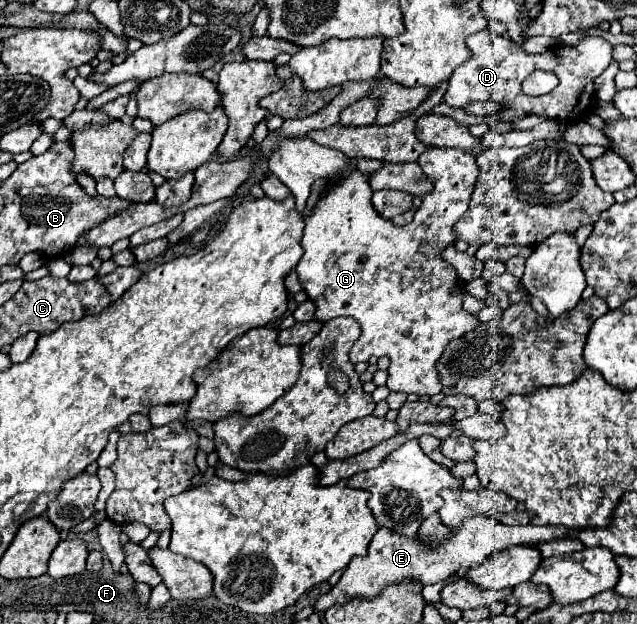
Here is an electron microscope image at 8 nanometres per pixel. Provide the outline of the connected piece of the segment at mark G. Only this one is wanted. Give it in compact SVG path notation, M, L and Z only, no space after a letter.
M285 138L279 148L273 150L269 158L269 170L291 190L297 202L297 210L305 212L309 194L313 190L315 180L325 180L329 188L313 206L313 212L305 216L303 230L303 256L295 268L299 274L299 282L309 298L317 304L315 320L327 322L339 316L351 316L361 324L361 336L349 352L353 364L367 362L371 356L389 356L389 378L387 388L391 392L405 392L417 396L435 396L441 392L441 378L437 374L437 362L453 338L461 338L467 332L475 330L481 322L461 308L461 296L451 294L453 284L459 280L453 266L449 266L441 258L441 250L455 242L453 226L465 214L471 192L475 190L477 180L477 164L475 154L457 148L427 148L417 164L425 172L425 176L433 182L433 190L425 194L425 202L415 212L415 218L407 226L393 226L391 220L381 218L371 204L371 186L367 184L367 176L363 176L345 154L323 148L315 144L311 138Z

